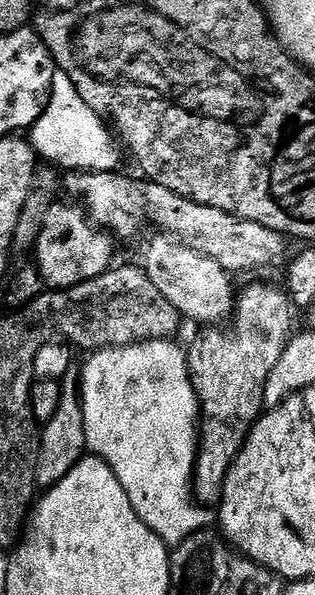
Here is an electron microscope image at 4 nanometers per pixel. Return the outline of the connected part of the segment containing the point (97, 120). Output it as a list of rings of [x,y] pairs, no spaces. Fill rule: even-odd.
[[[55,71],[49,105],[28,138],[43,161],[63,171],[114,172],[120,168],[122,154],[105,124],[105,119],[84,102],[68,74]]]

